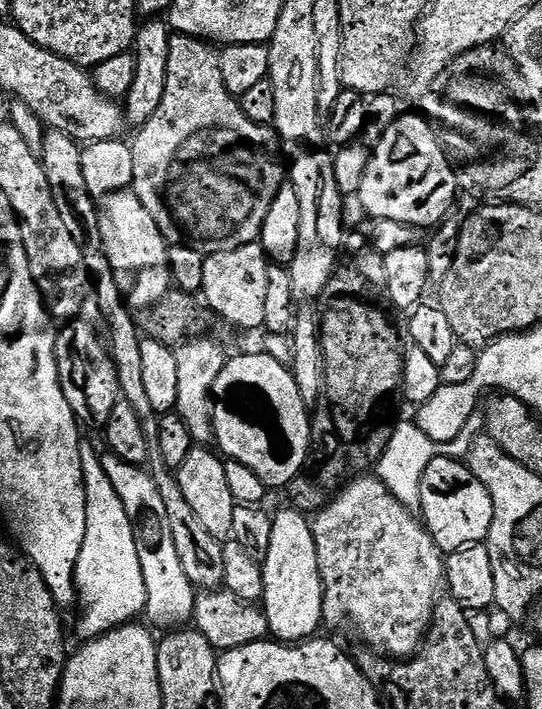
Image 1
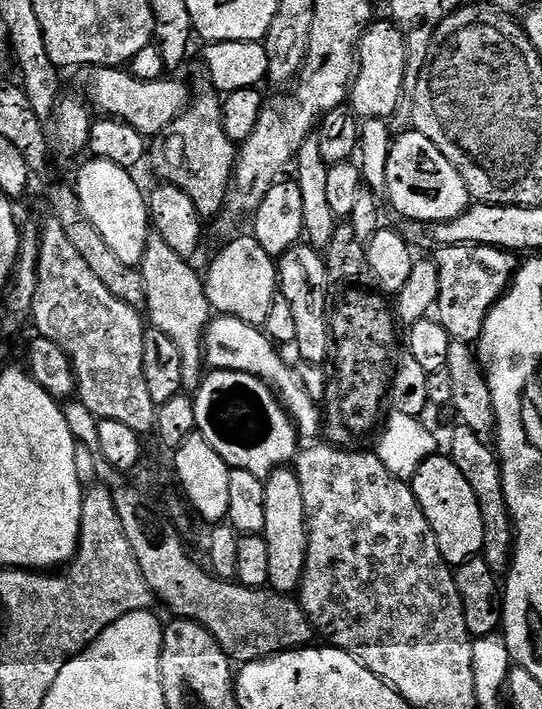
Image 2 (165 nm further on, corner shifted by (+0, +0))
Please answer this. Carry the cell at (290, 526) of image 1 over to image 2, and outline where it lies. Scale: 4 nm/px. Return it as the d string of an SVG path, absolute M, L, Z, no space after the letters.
M285 466L267 477L266 490L266 526L263 538L270 550L269 585L275 591L292 594L300 587L304 579L304 563L308 553L308 526L304 519L304 503L300 479L291 467Z

